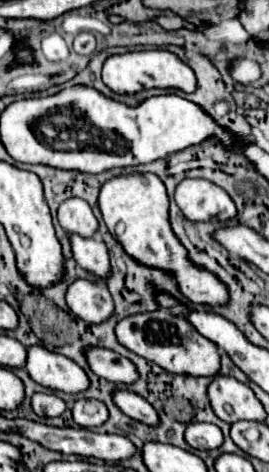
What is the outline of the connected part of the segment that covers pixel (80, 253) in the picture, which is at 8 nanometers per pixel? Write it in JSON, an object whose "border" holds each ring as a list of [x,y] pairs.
{"border":[[[68,235],[70,245],[72,245],[72,253],[74,259],[80,267],[84,267],[86,271],[98,275],[98,277],[106,277],[110,273],[110,261],[108,261],[108,249],[104,245],[104,241],[100,239],[82,239],[82,235]]]}

